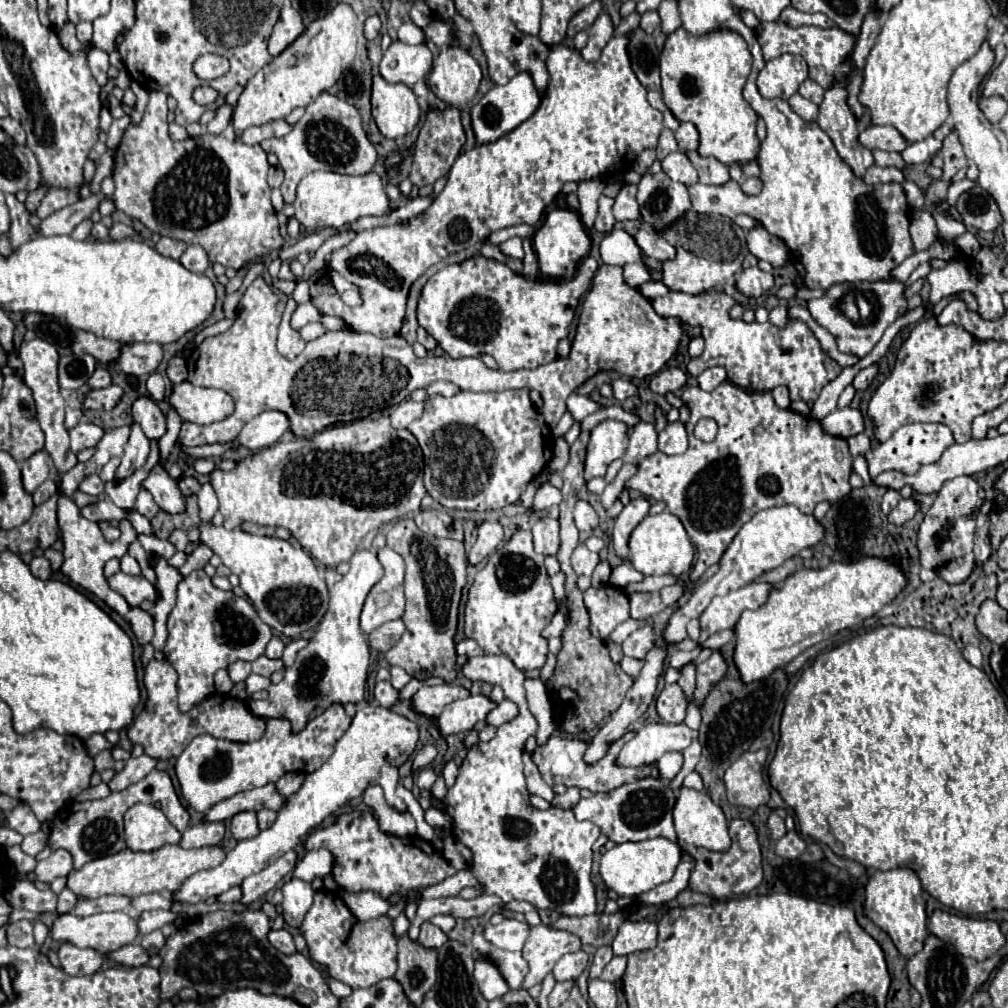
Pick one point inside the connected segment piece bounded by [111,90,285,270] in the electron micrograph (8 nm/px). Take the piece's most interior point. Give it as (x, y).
(213, 191)

